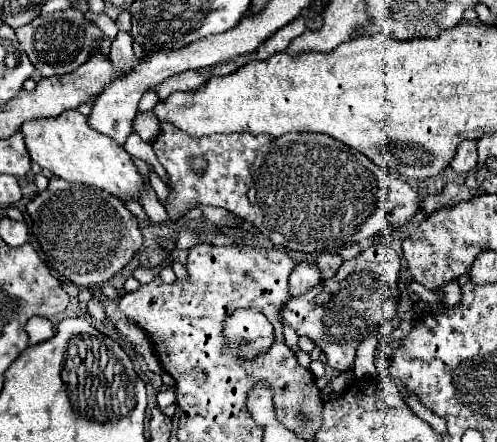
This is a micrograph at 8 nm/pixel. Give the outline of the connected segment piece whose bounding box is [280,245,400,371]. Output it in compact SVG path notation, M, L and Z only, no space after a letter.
M372 245L370 249L362 251L356 259L344 261L340 271L332 279L324 279L322 283L318 283L316 287L312 287L312 291L306 291L304 295L290 297L280 309L282 321L286 325L290 325L298 335L312 339L324 351L326 361L332 369L350 371L354 367L358 343L364 341L366 337L370 337L372 333L376 333L376 329L378 329L378 319L376 319L376 295L378 295L378 291L390 289L390 311L392 311L392 315L394 315L394 309L398 307L398 287L396 287L398 271L400 271L400 257L392 247Z

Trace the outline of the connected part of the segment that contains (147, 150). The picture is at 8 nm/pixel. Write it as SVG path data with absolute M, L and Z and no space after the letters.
M132 133L132 135L128 137L128 141L126 141L126 147L124 147L124 149L126 149L126 151L130 151L130 155L140 157L140 159L144 159L148 165L152 165L156 174L165 183L168 183L168 174L158 161L156 155L154 155L154 151L152 151L152 145L150 145L150 143L142 141L136 133Z

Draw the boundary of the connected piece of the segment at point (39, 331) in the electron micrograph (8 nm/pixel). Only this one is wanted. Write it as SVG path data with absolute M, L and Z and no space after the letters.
M32 317L26 323L26 333L28 333L30 345L36 345L36 343L42 343L42 341L50 339L54 335L54 327L46 317Z

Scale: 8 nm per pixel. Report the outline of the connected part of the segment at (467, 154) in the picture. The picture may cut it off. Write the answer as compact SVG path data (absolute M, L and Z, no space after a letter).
M462 141L462 145L458 147L458 151L450 163L450 167L458 173L476 169L476 141Z

